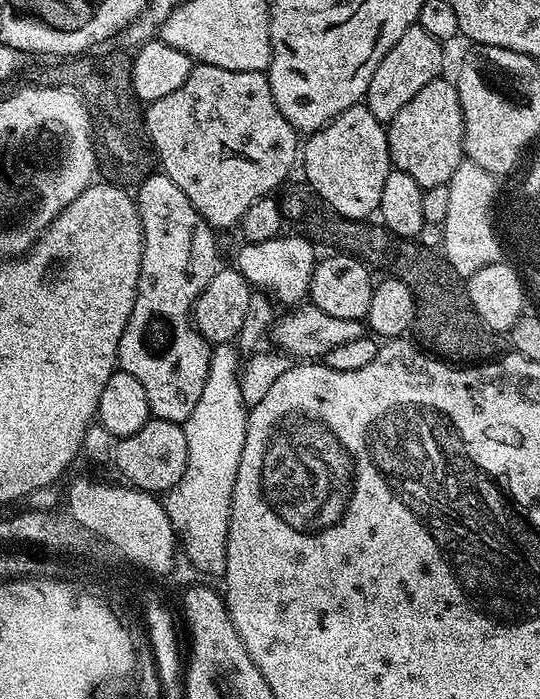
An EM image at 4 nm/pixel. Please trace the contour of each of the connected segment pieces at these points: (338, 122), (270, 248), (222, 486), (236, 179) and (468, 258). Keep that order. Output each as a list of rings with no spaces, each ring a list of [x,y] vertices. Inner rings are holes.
[[[361,102],[350,106],[350,110],[342,110],[338,118],[334,118],[324,128],[311,133],[307,137],[308,145],[302,148],[302,168],[304,164],[304,176],[308,184],[325,200],[331,211],[347,220],[367,221],[368,216],[377,211],[382,198],[382,185],[386,183],[388,173],[392,168],[392,159],[388,153],[388,133],[385,125],[374,114],[370,114],[367,103]]]
[[[281,234],[266,242],[241,243],[235,267],[244,275],[253,289],[269,294],[273,301],[284,306],[296,306],[308,296],[312,271],[316,269],[318,253],[312,249],[313,241],[307,235],[287,236]]]
[[[235,343],[217,344],[210,358],[210,370],[206,374],[206,386],[202,386],[202,395],[190,410],[190,418],[184,420],[188,465],[186,474],[169,492],[163,493],[162,503],[172,523],[172,529],[178,533],[182,552],[204,576],[223,577],[226,570],[226,542],[230,526],[230,506],[234,494],[234,478],[238,478],[238,462],[242,462],[242,446],[246,446],[246,426],[250,408],[244,404],[240,374],[242,353]]]
[[[197,63],[190,70],[190,78],[186,78],[186,82],[182,82],[182,86],[178,86],[178,90],[173,90],[171,94],[166,94],[166,98],[158,98],[152,104],[147,105],[143,109],[143,114],[144,128],[148,131],[148,139],[151,140],[158,157],[159,167],[164,175],[170,178],[170,182],[174,182],[174,186],[178,186],[178,190],[182,190],[182,194],[186,194],[186,198],[190,198],[194,210],[198,210],[198,214],[202,214],[202,218],[214,230],[235,229],[255,200],[261,200],[264,196],[275,193],[275,188],[287,178],[288,171],[295,164],[297,167],[298,144],[296,148],[296,139],[298,139],[298,133],[294,125],[282,114],[282,110],[278,110],[278,106],[274,102],[274,94],[270,90],[270,82],[264,72],[222,70],[222,66]]]
[[[465,159],[454,170],[448,188],[450,190],[450,204],[443,222],[442,255],[450,267],[461,278],[473,276],[482,266],[490,266],[489,260],[496,260],[497,247],[493,243],[492,232],[488,225],[489,197],[498,191],[497,177],[486,178],[475,166],[470,166],[470,159]]]

